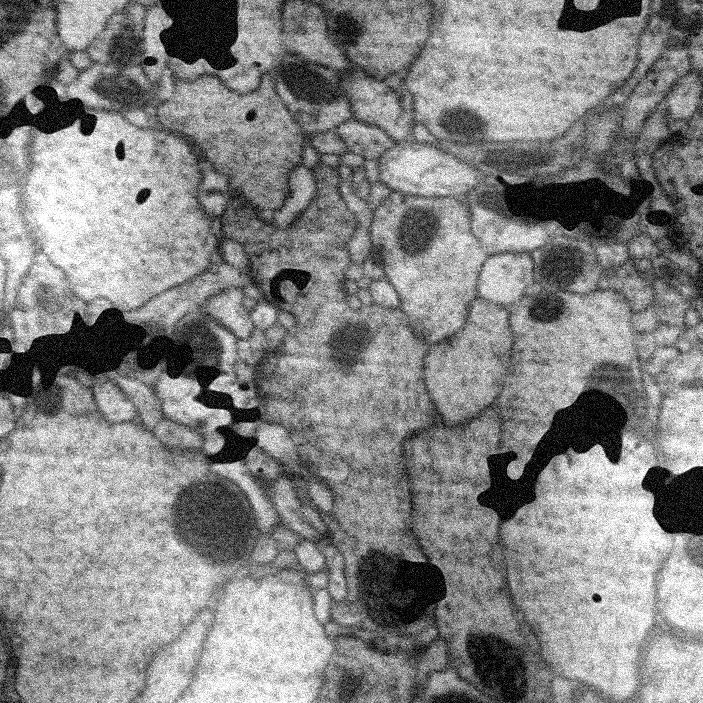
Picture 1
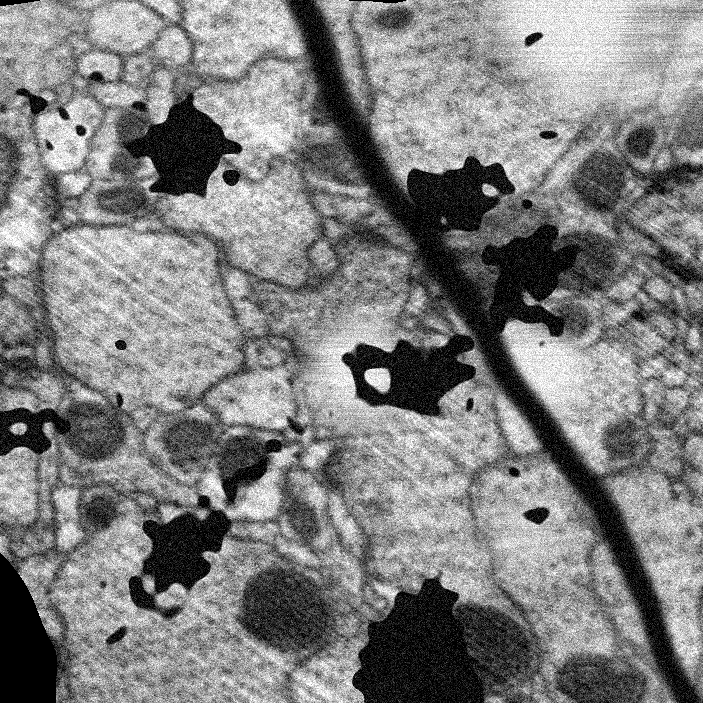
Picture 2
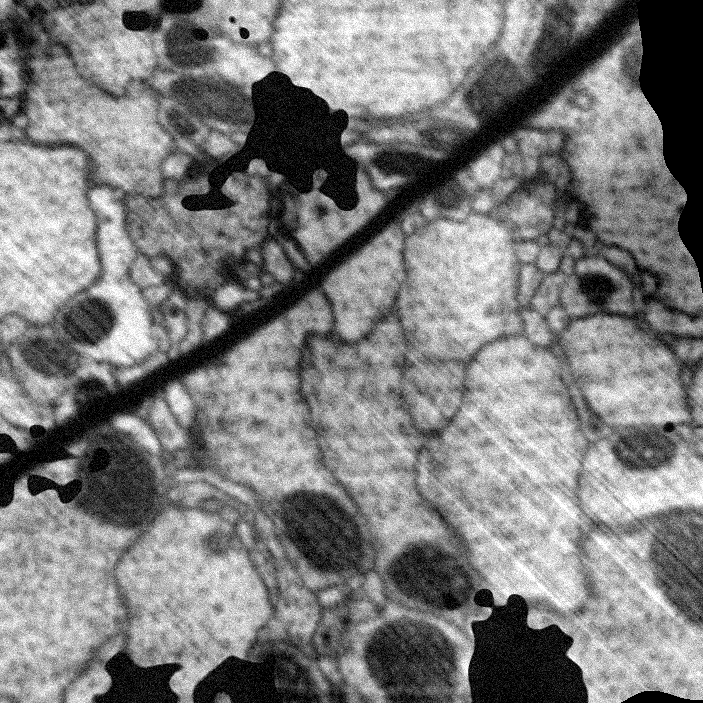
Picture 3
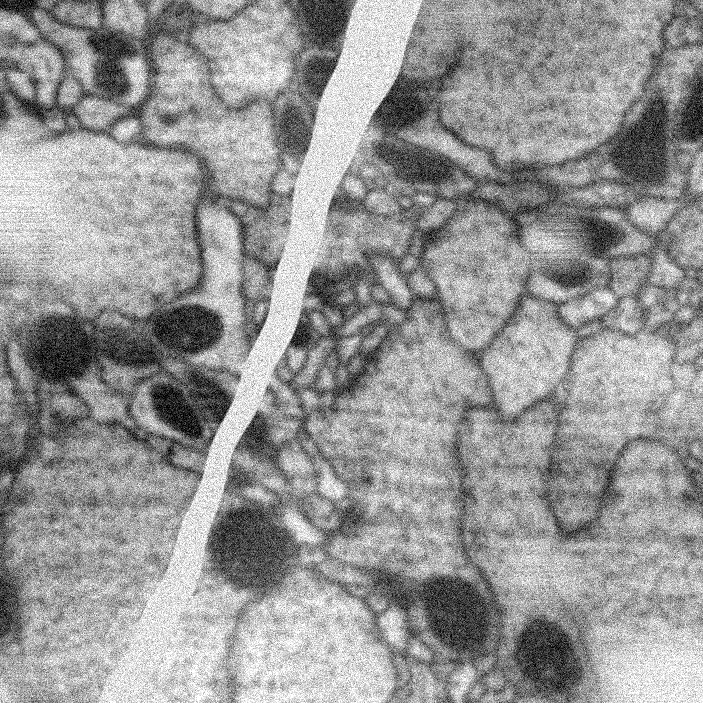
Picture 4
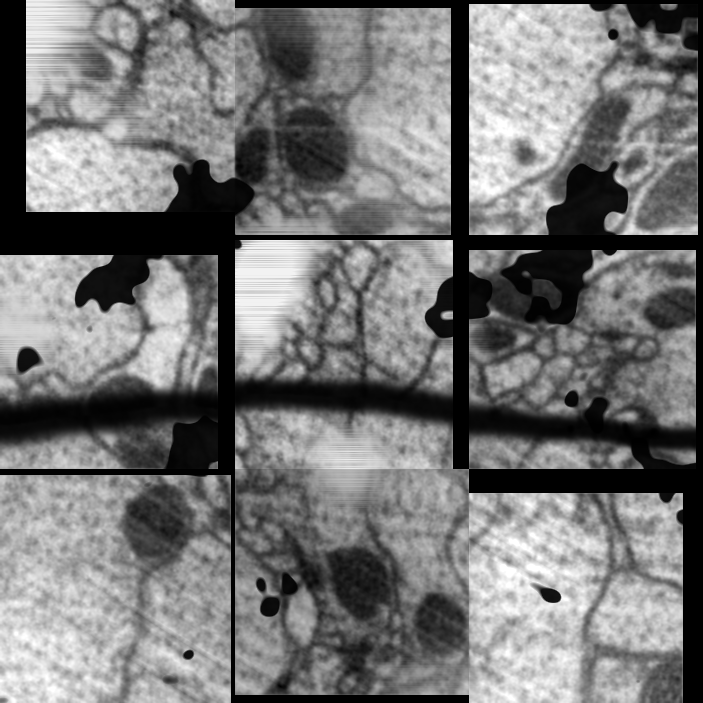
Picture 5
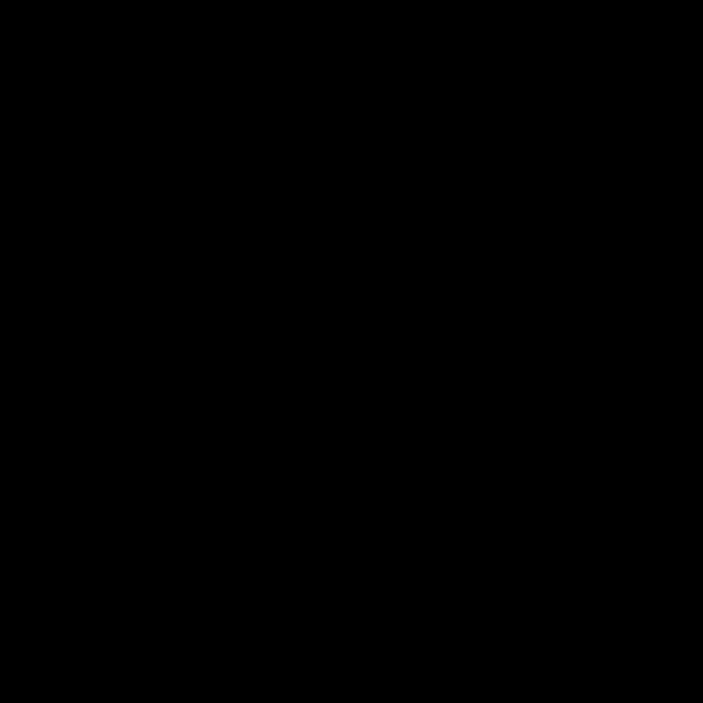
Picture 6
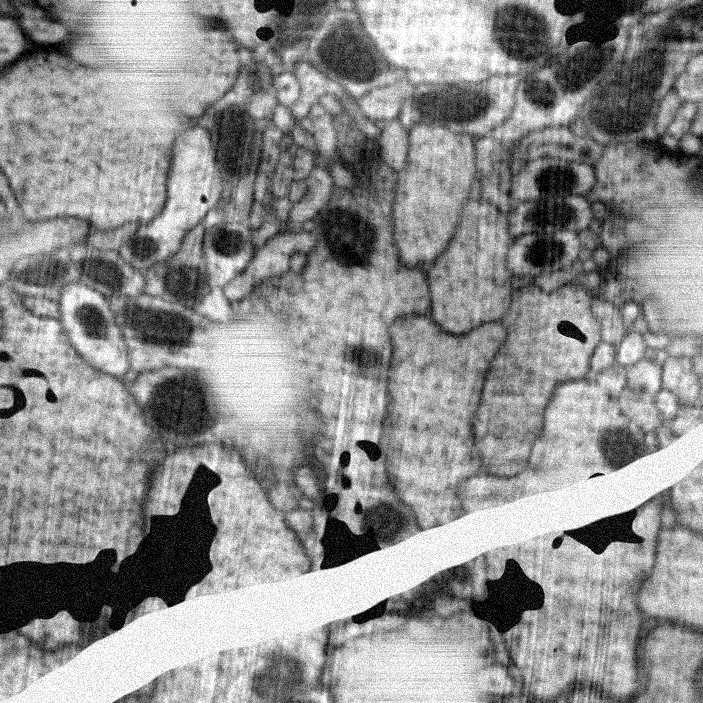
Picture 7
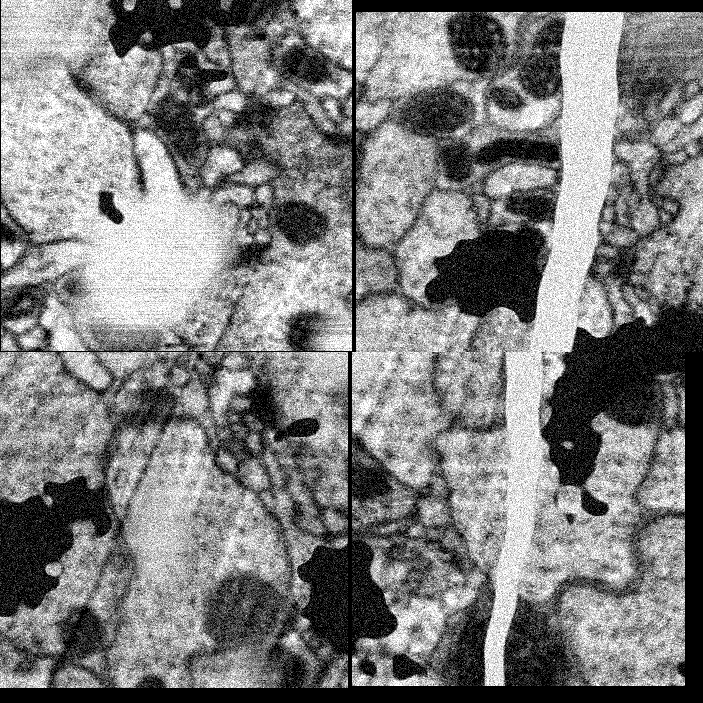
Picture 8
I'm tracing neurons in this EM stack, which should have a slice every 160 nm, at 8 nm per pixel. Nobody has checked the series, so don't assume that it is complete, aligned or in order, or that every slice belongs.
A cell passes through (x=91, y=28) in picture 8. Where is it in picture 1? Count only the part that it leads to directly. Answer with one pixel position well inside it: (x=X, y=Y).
(x=253, y=138)

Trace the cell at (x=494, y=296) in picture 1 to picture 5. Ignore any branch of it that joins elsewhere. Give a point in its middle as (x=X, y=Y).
(x=514, y=373)

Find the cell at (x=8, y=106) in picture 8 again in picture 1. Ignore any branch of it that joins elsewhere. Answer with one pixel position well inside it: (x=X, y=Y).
(x=118, y=207)

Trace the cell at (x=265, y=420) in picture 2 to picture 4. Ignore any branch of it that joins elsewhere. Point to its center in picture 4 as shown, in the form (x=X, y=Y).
(x=208, y=328)

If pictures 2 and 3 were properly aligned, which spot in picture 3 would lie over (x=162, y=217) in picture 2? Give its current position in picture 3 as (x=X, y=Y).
(x=31, y=137)

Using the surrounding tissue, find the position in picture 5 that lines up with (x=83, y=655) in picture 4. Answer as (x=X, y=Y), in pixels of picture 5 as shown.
(x=17, y=653)

